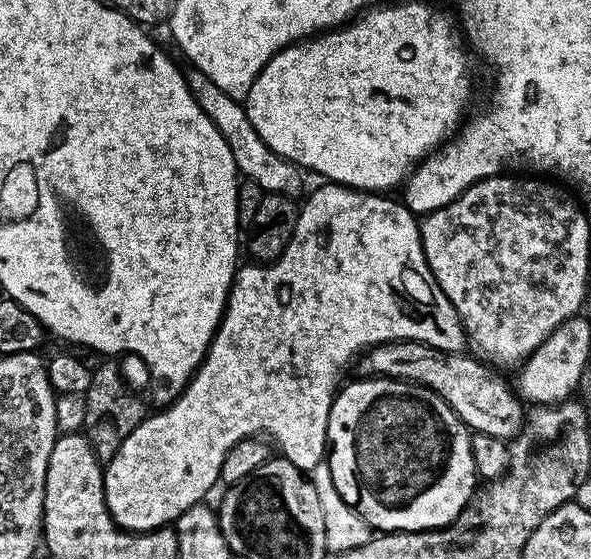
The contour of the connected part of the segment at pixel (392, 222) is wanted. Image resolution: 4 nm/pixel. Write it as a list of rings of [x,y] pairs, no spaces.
[[[321,184],[317,191],[306,200],[305,206],[300,207],[295,232],[287,244],[287,248],[274,262],[268,264],[242,265],[233,276],[233,287],[229,290],[229,298],[225,301],[225,315],[217,326],[215,336],[211,340],[209,350],[201,367],[194,372],[193,378],[187,384],[187,388],[175,399],[170,406],[158,409],[157,414],[150,413],[136,428],[128,434],[119,444],[119,452],[104,467],[105,472],[105,499],[111,516],[122,530],[144,532],[158,530],[160,526],[176,523],[177,517],[187,508],[198,505],[201,498],[213,485],[218,485],[223,460],[235,444],[239,444],[244,438],[252,438],[265,434],[275,443],[279,449],[280,457],[286,458],[291,464],[295,464],[303,472],[312,472],[327,454],[329,441],[327,440],[327,420],[331,412],[331,404],[342,385],[341,373],[349,365],[356,363],[359,356],[373,349],[375,346],[383,346],[387,342],[422,342],[428,346],[434,346],[440,350],[464,351],[467,346],[465,324],[461,321],[459,312],[447,300],[443,288],[435,280],[431,268],[427,264],[427,256],[423,252],[421,243],[421,228],[418,219],[406,208],[404,201],[397,202],[393,196],[386,196],[381,192],[366,192],[352,190],[350,186],[338,186],[336,184]]]

